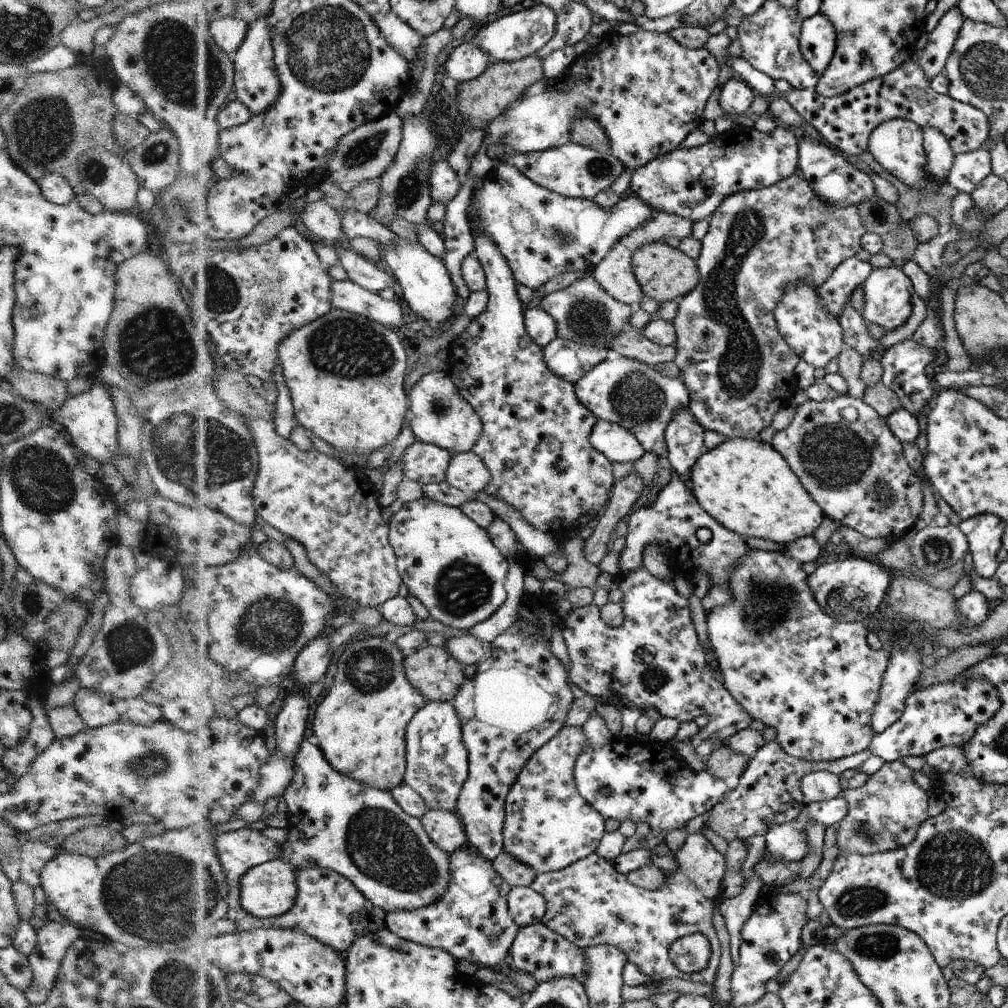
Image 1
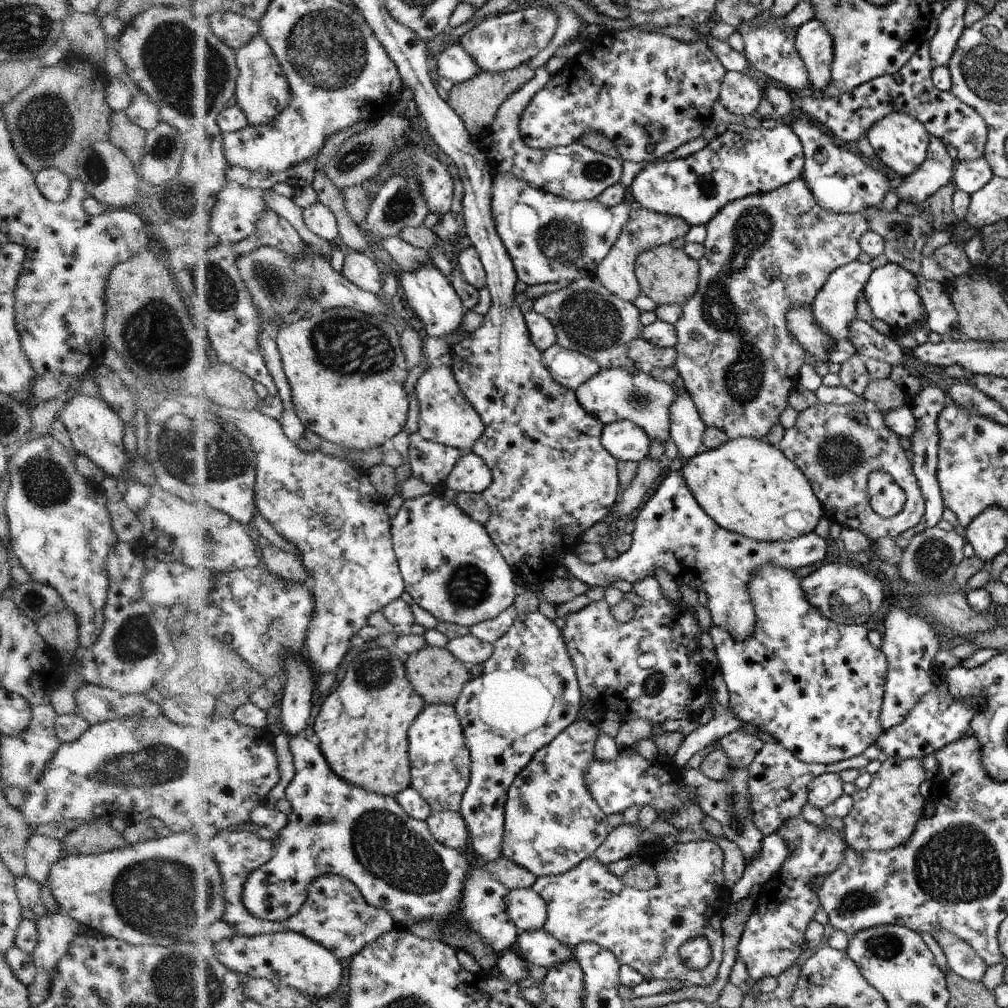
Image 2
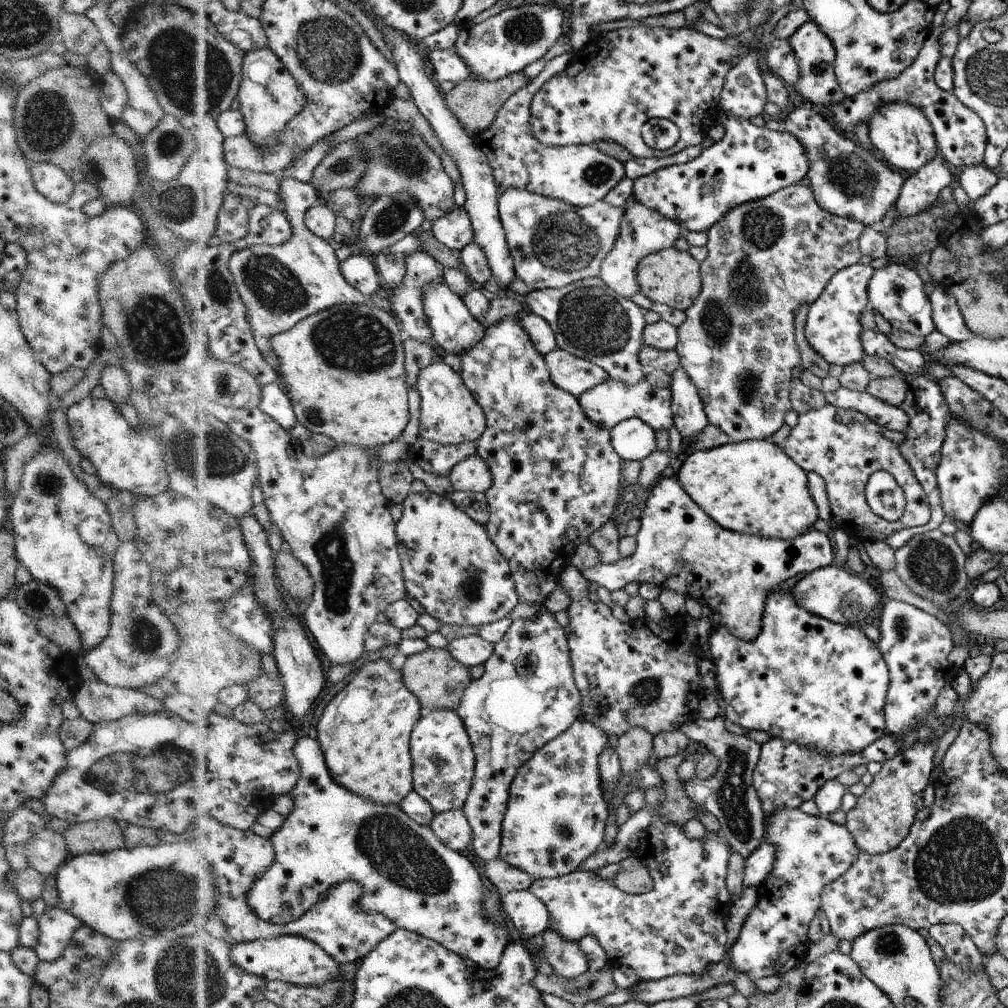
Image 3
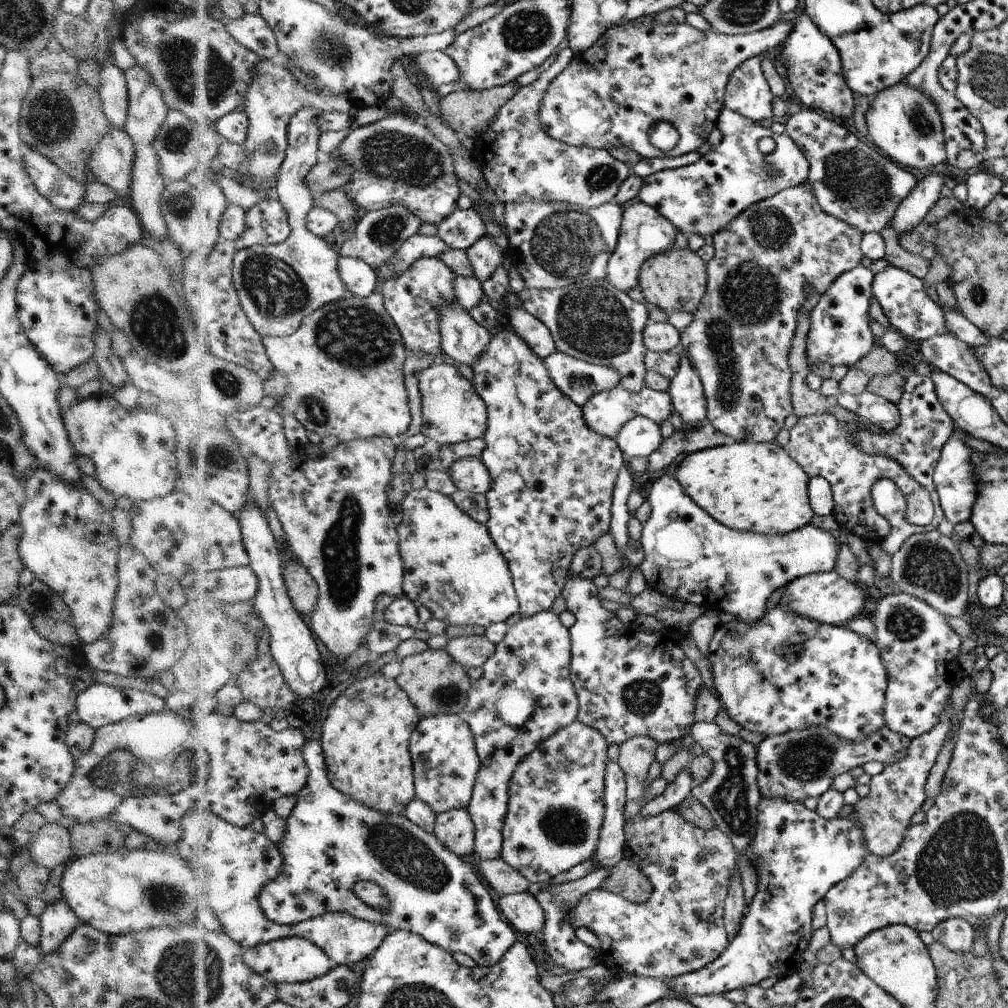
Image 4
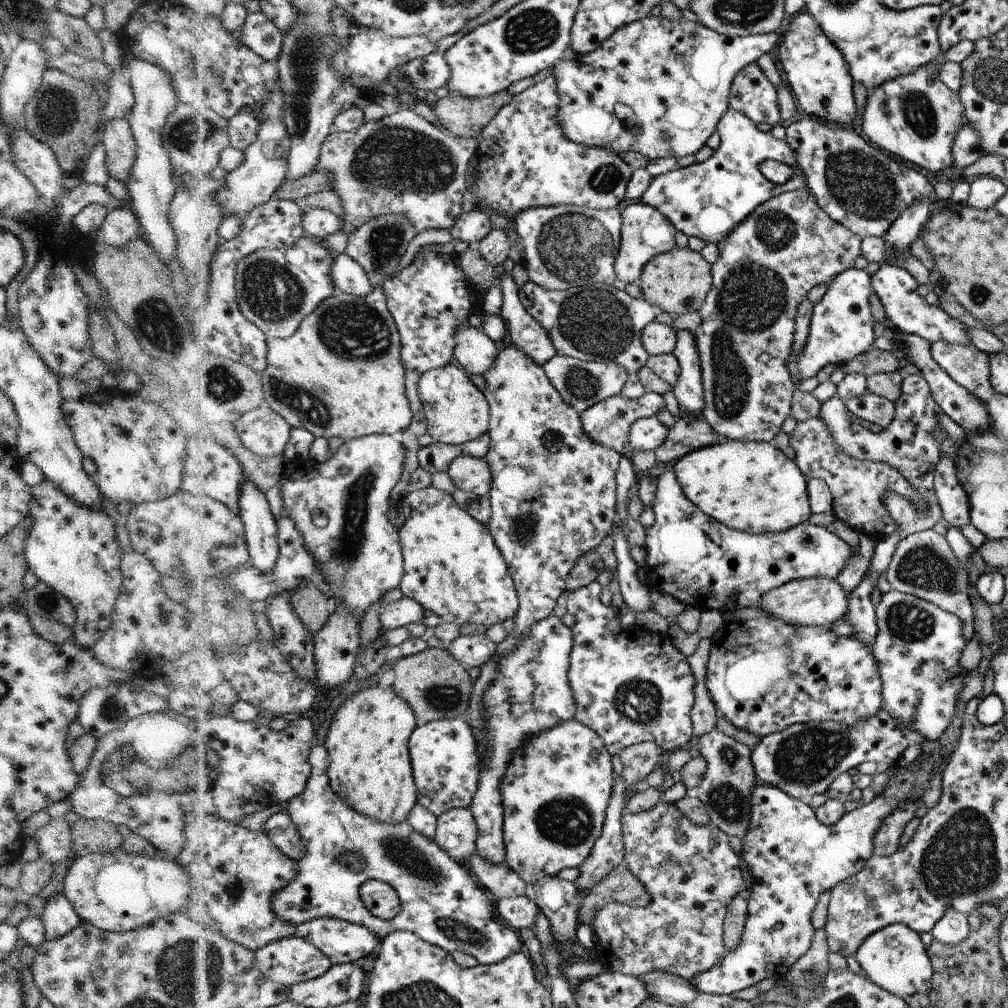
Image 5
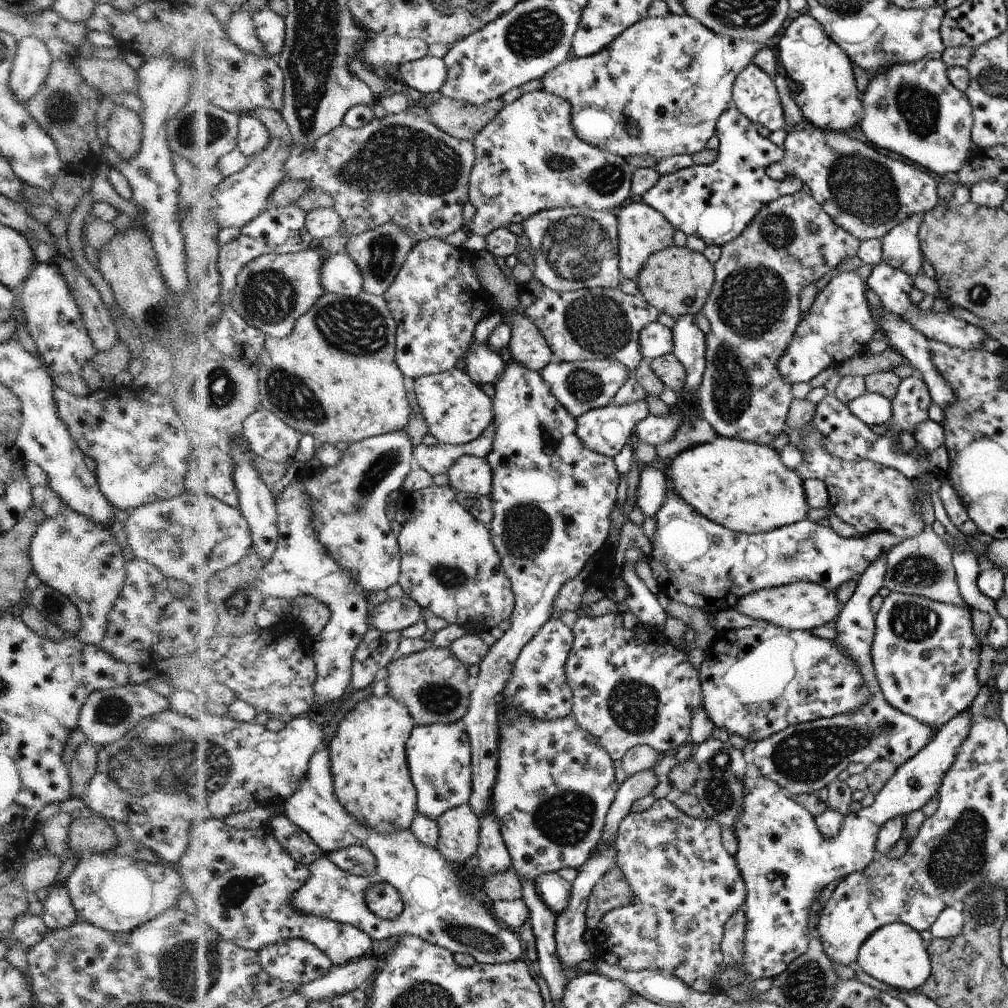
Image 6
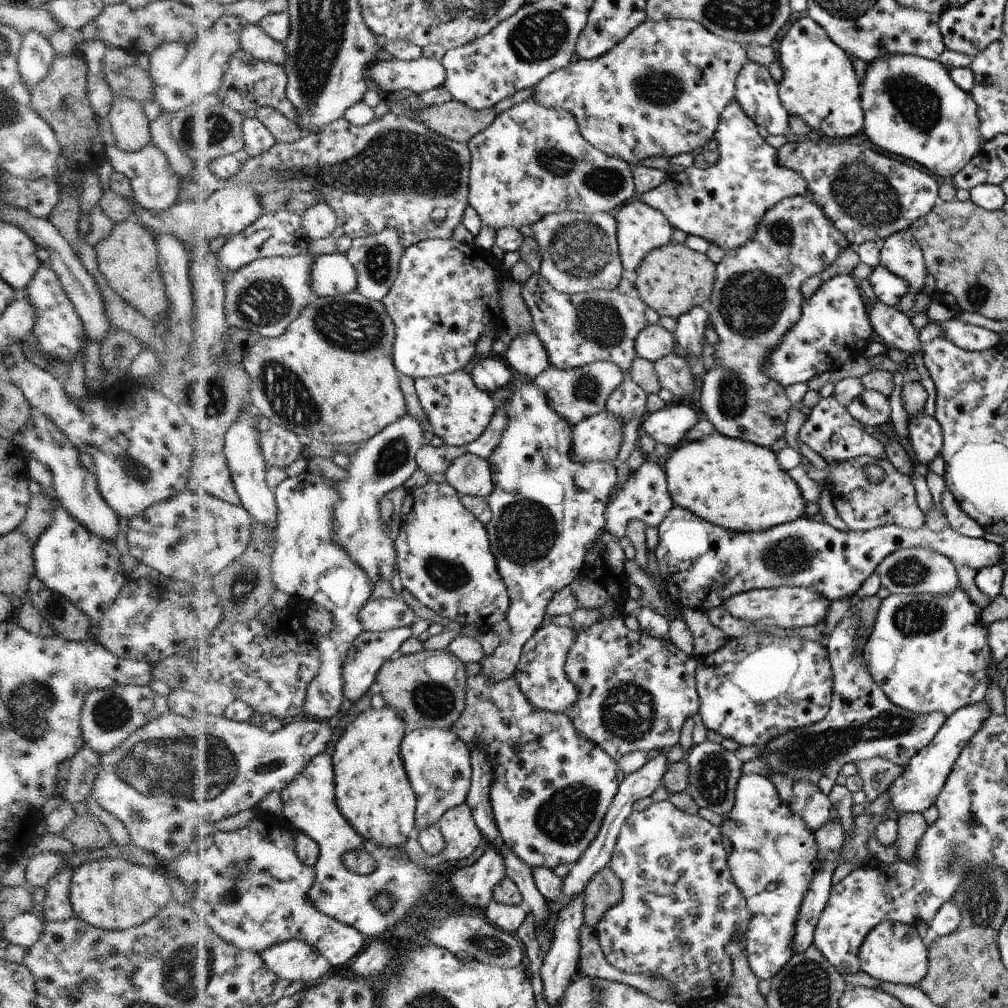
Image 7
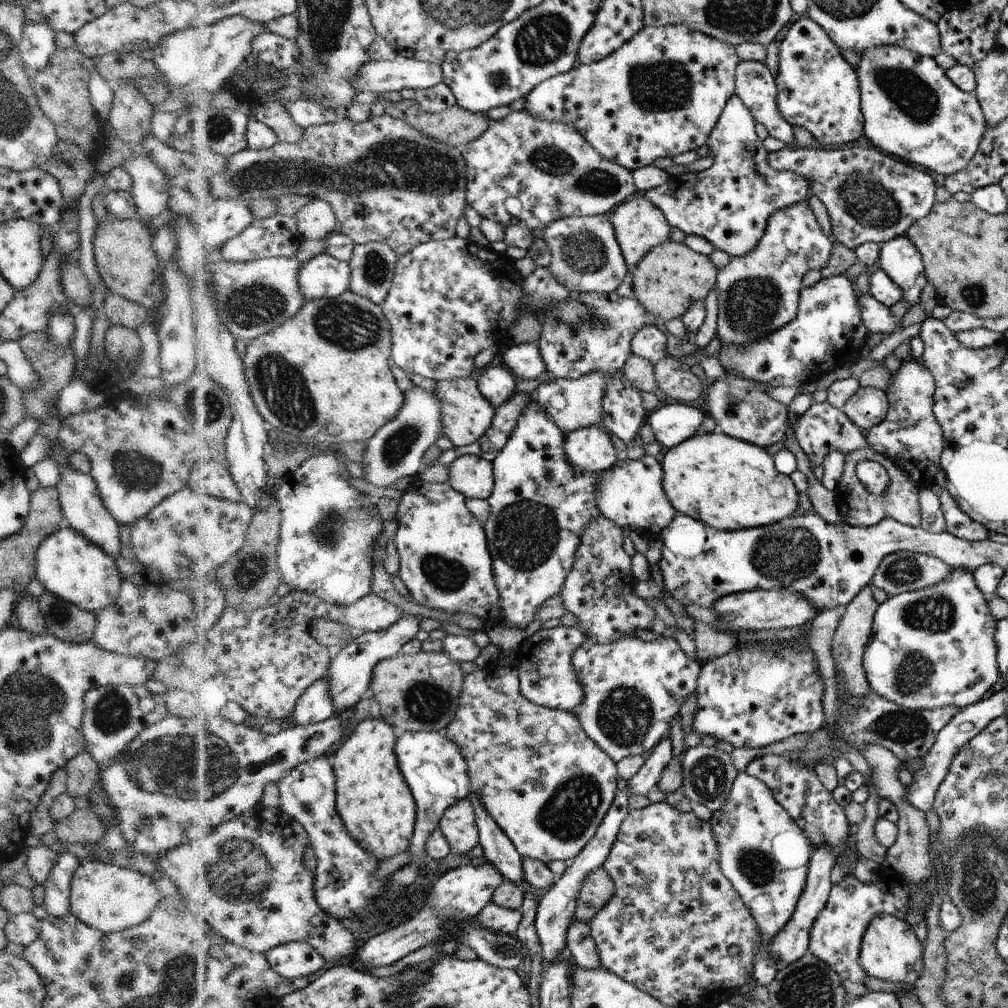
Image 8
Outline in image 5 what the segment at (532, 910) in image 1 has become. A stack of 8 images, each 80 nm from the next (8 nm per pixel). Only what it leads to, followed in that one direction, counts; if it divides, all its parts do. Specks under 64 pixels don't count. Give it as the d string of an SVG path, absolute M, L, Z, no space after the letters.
M525 894L521 897L508 897L497 902L497 913L503 921L508 921L509 927L516 930L533 928L539 907Z

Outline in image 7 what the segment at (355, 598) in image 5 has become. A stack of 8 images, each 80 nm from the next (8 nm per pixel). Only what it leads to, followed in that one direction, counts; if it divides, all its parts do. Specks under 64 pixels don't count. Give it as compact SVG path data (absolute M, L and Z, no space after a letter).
M406 413L403 419L395 422L394 425L388 426L380 434L371 438L364 446L362 446L354 456L352 456L353 465L348 472L348 478L343 482L338 481L335 487L343 496L341 503L337 506L337 541L345 546L345 549L352 555L352 558L370 575L370 578L376 583L380 580L392 580L399 564L399 550L396 543L396 536L389 531L386 523L382 522L382 510L380 510L380 500L396 490L398 486L404 486L419 469L419 459L417 456L426 444L422 444L426 437L424 424Z

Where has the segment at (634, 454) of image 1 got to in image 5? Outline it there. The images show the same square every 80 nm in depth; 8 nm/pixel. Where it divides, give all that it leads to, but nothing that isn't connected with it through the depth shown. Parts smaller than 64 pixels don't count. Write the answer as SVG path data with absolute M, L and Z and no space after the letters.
M657 416L641 418L631 426L625 451L655 451L667 440L669 428Z

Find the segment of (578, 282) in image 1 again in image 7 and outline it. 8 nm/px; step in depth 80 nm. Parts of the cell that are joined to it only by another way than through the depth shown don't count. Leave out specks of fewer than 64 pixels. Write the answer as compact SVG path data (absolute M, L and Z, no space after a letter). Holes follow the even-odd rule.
M533 272L528 280L521 283L521 293L533 316L534 332L546 346L551 366L561 371L590 365L596 361L608 361L628 374L632 361L638 357L635 341L639 333L647 326L658 324L660 318L659 314L639 297L622 294L617 289L613 291L596 289L569 295L557 291L539 272ZM630 379L623 380L608 397L605 410L622 415L623 444L619 450L618 460L624 462L639 446L641 424L647 415L647 394Z

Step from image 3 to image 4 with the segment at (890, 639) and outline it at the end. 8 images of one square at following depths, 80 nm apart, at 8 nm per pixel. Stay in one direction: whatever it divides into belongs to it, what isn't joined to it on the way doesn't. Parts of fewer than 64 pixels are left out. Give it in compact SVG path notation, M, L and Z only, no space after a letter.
M900 591L885 595L876 603L872 621L877 632L874 643L879 647L883 665L887 669L885 725L898 734L914 740L924 733L930 733L938 725L942 712L950 704L950 694L954 686L958 686L968 675L966 671L958 670L958 662L956 662L962 640L950 628L944 614L922 599Z

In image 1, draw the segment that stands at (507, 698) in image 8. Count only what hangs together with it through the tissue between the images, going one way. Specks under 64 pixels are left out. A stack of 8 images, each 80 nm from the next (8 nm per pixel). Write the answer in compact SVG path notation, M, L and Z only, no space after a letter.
M564 726L544 746L535 750L522 770L512 798L508 798L508 826L504 826L504 852L527 864L539 875L562 870L599 848L606 829L606 819L580 794L575 781L575 766L589 744L583 726Z

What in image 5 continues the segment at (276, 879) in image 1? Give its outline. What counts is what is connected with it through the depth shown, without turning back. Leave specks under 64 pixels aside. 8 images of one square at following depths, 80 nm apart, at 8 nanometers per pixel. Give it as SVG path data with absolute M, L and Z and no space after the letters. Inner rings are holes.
M316 744L311 752L312 773L308 788L303 795L289 801L287 811L298 825L303 839L307 844L307 855L297 862L300 874L280 894L276 895L273 909L282 919L287 919L296 925L319 919L332 917L351 923L364 924L375 931L385 941L392 933L412 931L424 940L444 947L445 951L459 950L474 956L480 965L495 965L511 954L518 953L522 942L512 927L504 926L498 916L492 918L492 902L486 892L478 888L468 870L462 868L434 839L420 834L408 820L402 824L383 823L370 816L362 814L351 807L332 786L330 768L331 754L325 744ZM345 852L360 852L366 861L363 872L352 872L344 864L338 864L338 858ZM372 879L389 882L398 890L402 911L396 918L389 921L374 916L362 900L362 886Z

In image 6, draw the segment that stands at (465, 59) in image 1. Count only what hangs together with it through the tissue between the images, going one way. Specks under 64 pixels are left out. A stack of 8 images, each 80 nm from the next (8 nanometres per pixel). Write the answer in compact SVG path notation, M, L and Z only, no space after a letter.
M428 55L426 58L399 66L399 73L386 75L388 81L400 80L404 87L412 87L416 94L438 92L444 88L447 66L443 58Z

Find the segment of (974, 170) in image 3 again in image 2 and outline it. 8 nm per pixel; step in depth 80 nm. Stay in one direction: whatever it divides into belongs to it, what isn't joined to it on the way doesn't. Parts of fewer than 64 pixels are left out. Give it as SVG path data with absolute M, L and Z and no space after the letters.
M984 156L976 160L959 162L953 171L952 182L958 189L971 195L984 188L993 179L993 172Z

